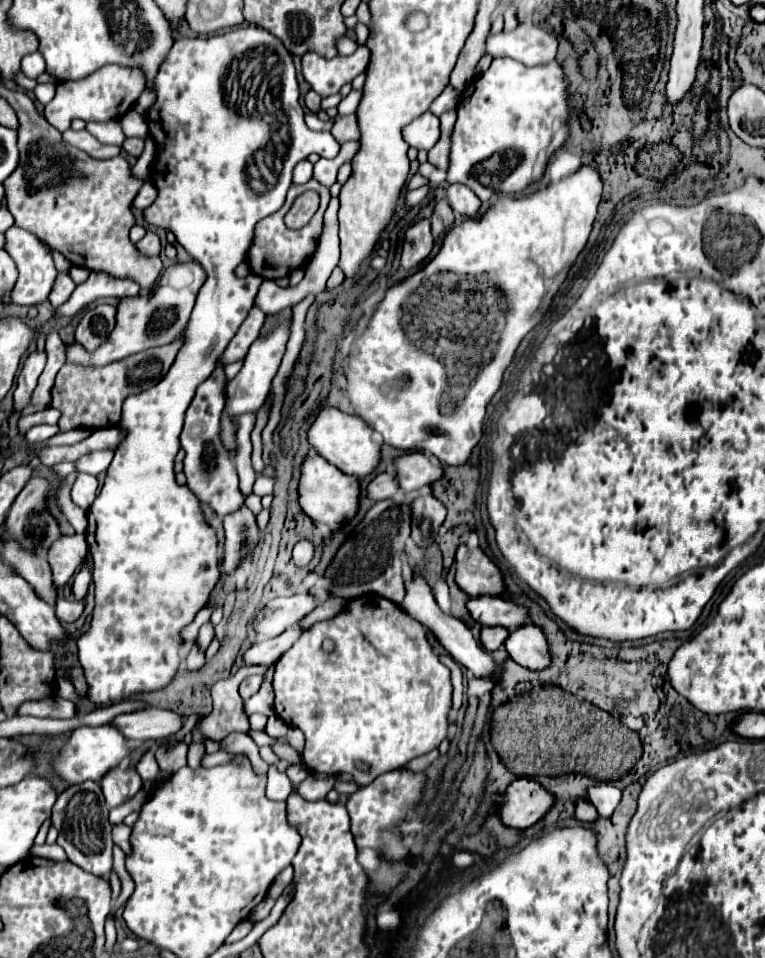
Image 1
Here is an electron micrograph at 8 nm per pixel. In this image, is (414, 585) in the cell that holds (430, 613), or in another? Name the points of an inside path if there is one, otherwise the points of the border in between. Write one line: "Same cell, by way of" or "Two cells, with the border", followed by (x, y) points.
Same cell, by way of (426, 598)

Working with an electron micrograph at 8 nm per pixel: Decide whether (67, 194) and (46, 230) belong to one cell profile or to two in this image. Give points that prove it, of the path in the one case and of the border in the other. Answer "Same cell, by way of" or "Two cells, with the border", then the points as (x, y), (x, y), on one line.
Same cell, by way of (49, 195)

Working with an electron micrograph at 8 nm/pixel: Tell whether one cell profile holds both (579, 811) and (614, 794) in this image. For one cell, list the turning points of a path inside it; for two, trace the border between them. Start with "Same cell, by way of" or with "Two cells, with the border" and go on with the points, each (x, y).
Two cells, with the border (586, 797), (592, 803), (592, 806), (594, 806), (594, 808), (596, 808), (596, 810), (598, 811), (599, 817)

